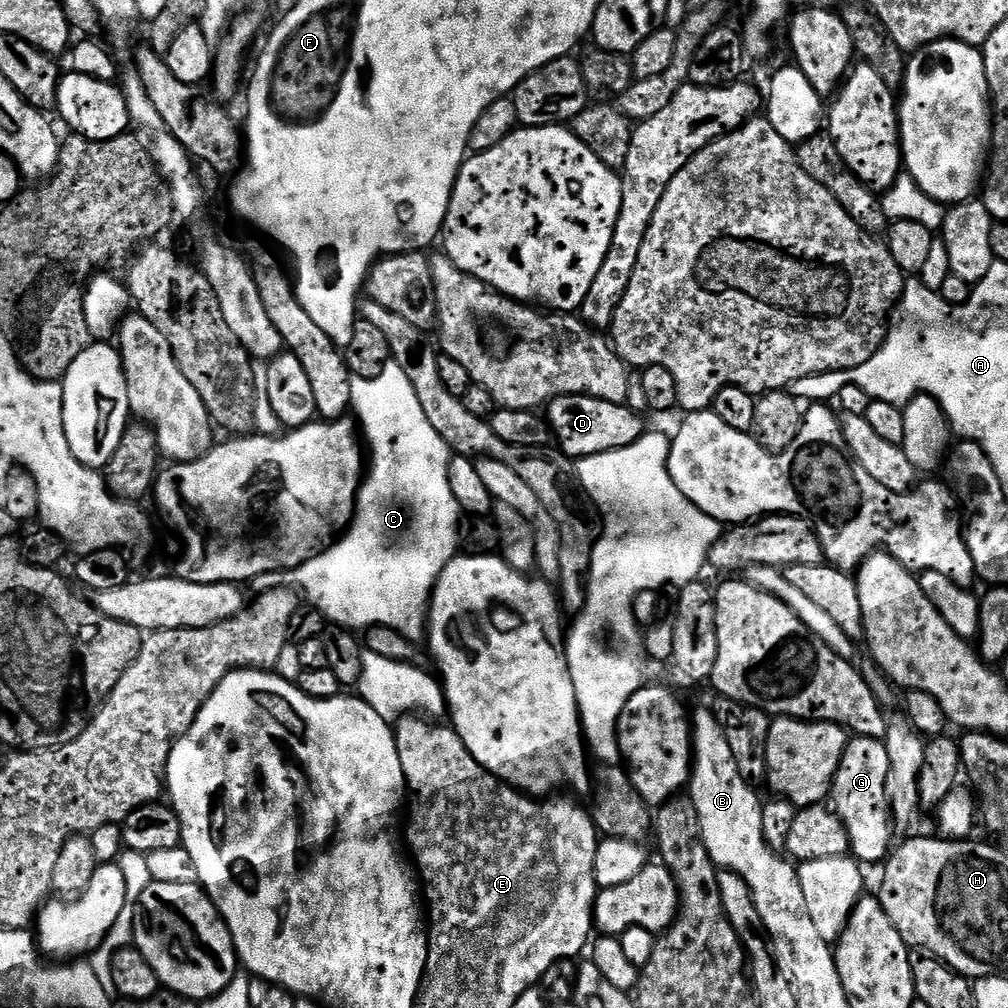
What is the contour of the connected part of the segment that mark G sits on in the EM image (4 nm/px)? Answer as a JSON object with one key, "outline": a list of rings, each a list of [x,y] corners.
{"outline":[[[856,736],[849,739],[842,754],[842,762],[832,780],[831,803],[844,820],[851,855],[864,866],[879,865],[887,860],[894,847],[892,801],[888,799],[889,774],[890,754],[886,754],[884,741]]]}

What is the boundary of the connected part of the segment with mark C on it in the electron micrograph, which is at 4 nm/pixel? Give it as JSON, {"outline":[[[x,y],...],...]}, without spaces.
{"outline":[[[395,362],[387,364],[382,374],[374,378],[353,379],[351,411],[354,416],[356,412],[355,419],[362,429],[370,463],[356,496],[351,525],[344,534],[348,536],[341,535],[319,556],[299,564],[291,573],[291,583],[299,589],[303,599],[333,625],[352,630],[367,630],[376,625],[401,630],[423,629],[428,623],[428,609],[436,580],[458,555],[459,548],[456,547],[462,544],[462,513],[450,491],[448,477],[450,449],[438,430],[430,426],[430,418],[426,418],[422,402],[418,402],[418,394],[414,394],[414,386],[410,384],[406,370]]]}

